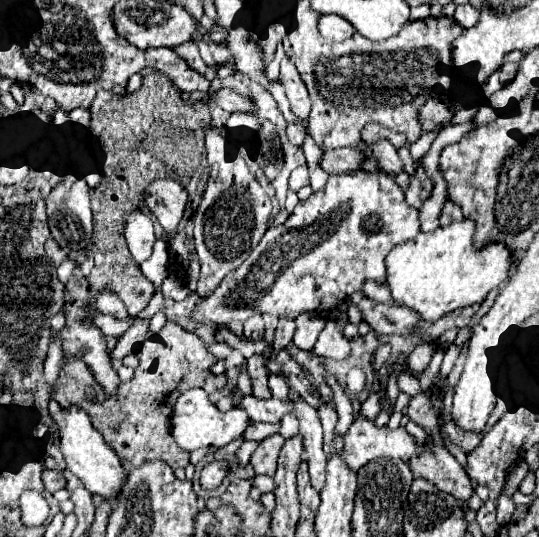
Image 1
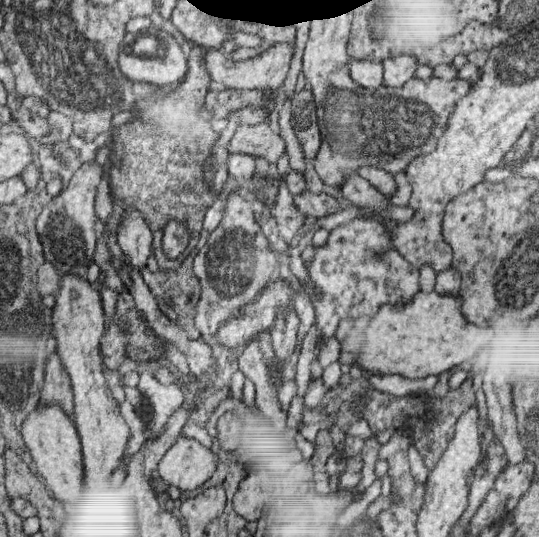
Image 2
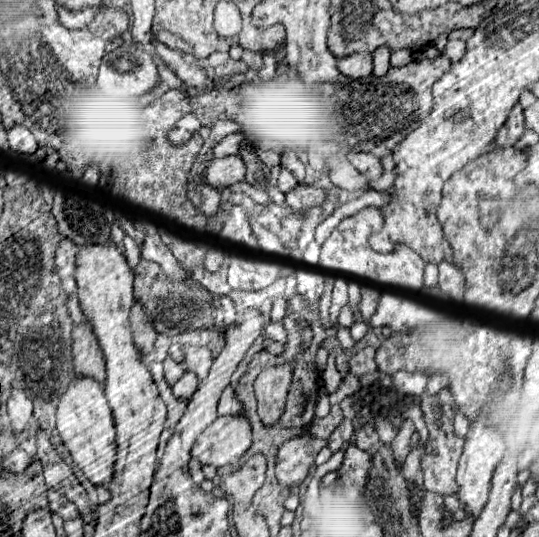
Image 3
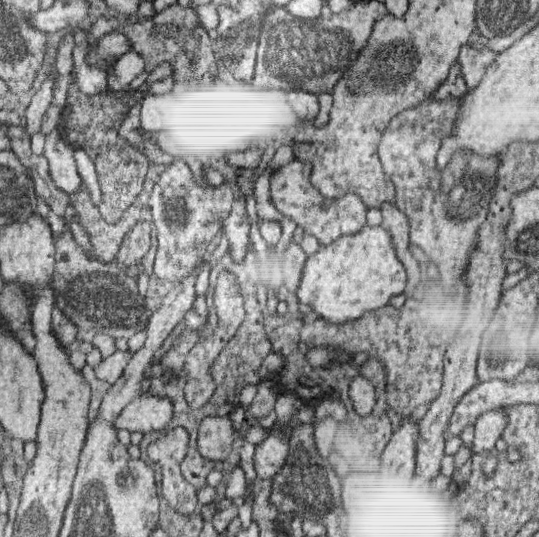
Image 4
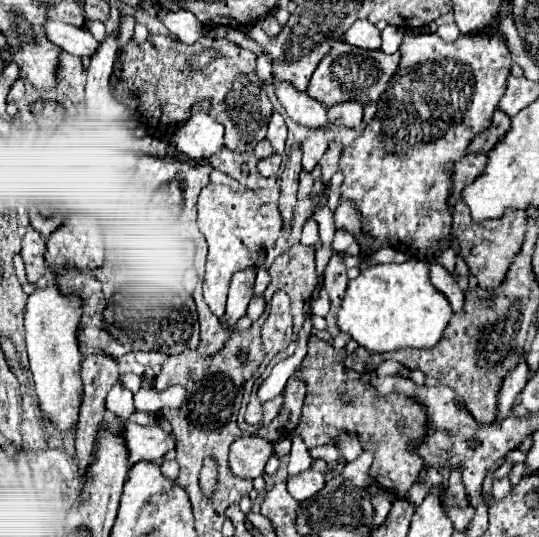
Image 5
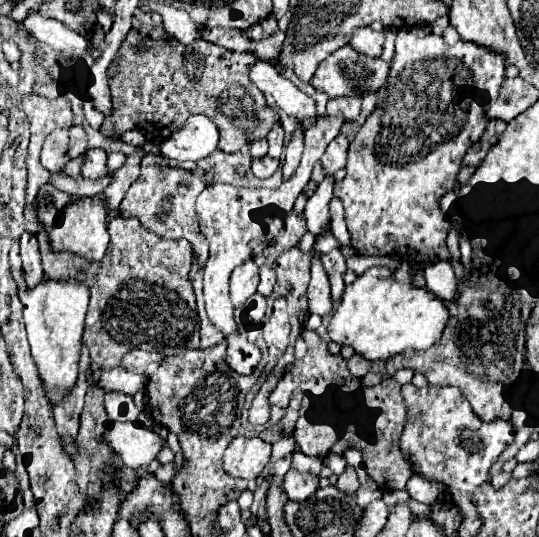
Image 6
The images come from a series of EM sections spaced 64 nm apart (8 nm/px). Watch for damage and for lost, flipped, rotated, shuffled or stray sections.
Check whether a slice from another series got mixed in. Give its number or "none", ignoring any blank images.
none

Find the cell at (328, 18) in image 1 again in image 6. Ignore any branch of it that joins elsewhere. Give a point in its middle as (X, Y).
(372, 44)

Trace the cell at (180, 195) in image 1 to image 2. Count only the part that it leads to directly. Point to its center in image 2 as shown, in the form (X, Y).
(176, 237)

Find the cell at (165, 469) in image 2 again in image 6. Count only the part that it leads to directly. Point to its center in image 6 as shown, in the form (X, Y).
(137, 447)

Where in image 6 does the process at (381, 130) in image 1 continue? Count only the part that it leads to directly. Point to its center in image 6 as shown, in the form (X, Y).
(349, 106)

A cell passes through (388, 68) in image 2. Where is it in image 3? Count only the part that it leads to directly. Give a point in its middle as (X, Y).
(382, 58)

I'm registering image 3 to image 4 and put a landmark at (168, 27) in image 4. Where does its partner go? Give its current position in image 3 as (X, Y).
(223, 92)

